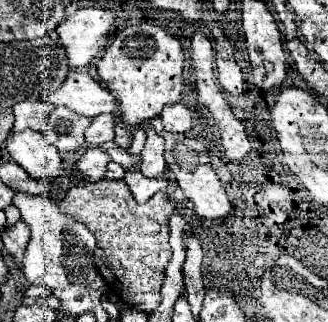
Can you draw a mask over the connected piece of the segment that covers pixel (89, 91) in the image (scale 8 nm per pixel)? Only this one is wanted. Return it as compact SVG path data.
M90 72L68 74L64 86L52 92L52 104L72 108L90 118L116 110L116 98Z

